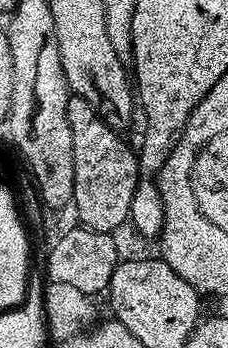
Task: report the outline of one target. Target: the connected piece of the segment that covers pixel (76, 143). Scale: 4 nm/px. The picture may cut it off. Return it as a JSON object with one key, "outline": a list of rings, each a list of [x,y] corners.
{"outline":[[[76,95],[70,96],[67,103],[67,123],[71,127],[73,140],[73,154],[75,155],[75,187],[73,188],[72,208],[77,208],[77,217],[84,228],[100,233],[113,233],[122,224],[128,222],[131,211],[131,195],[135,195],[139,180],[139,166],[137,153],[129,150],[118,130],[111,128],[106,121],[98,115],[95,106],[87,103],[87,99]]]}

